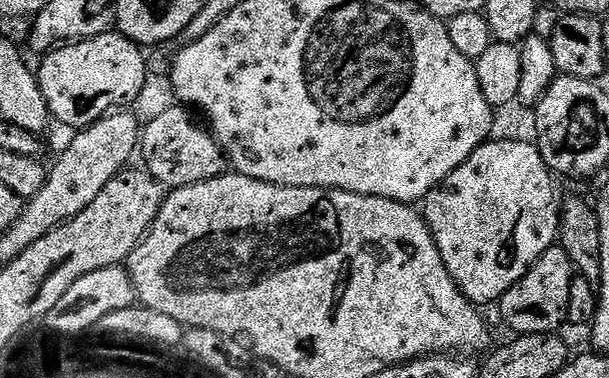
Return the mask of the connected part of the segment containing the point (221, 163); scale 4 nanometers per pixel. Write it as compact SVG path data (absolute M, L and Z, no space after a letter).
M177 105L173 111L149 118L142 127L138 151L144 154L143 166L157 183L168 189L205 183L226 171L226 156L216 136L211 130L204 128L203 131L198 124L192 123L191 114L187 106Z

